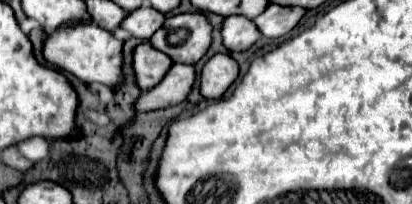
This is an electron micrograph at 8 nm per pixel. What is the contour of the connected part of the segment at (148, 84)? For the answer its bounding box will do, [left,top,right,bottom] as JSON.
[133,42,173,90]

